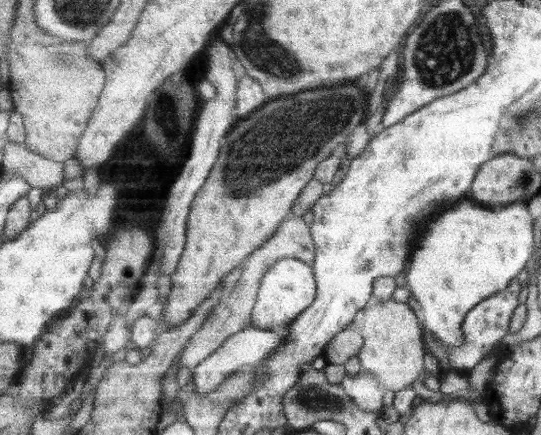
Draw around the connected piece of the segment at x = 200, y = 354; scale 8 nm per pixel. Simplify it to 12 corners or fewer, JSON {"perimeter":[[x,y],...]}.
{"perimeter":[[289,215],[246,259],[235,289],[188,341],[196,368],[248,327],[262,279],[280,259],[314,267],[311,228]]}

